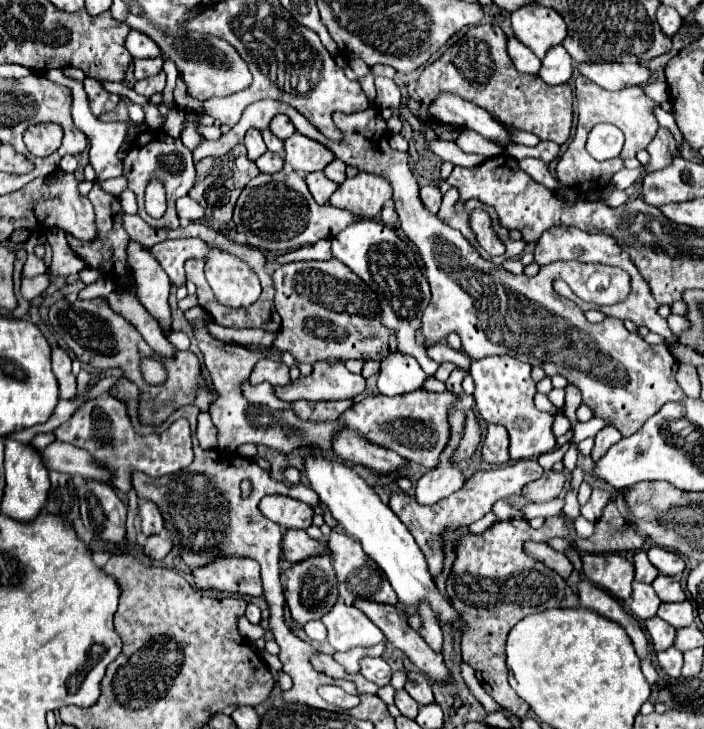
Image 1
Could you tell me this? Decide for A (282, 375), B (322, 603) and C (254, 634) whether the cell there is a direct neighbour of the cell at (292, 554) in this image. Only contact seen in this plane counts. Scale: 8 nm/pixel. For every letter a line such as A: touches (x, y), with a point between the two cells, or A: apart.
A: apart
B: touches (312, 558)
C: apart

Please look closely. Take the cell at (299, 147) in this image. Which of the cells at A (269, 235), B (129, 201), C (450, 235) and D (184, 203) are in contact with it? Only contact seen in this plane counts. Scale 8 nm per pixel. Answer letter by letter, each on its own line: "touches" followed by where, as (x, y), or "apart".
A: touches (297, 172)
B: apart
C: touches (330, 151)
D: apart

